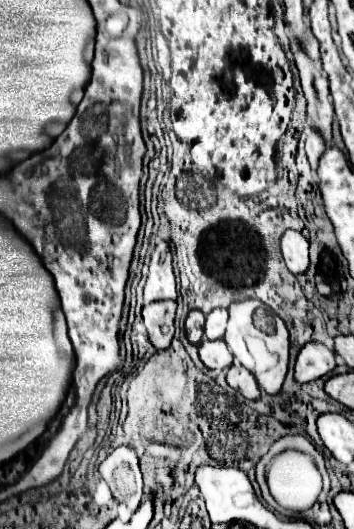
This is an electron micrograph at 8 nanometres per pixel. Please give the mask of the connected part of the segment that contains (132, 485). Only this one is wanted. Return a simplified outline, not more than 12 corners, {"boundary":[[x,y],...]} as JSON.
{"boundary":[[122,443],[100,463],[116,499],[142,501],[142,471],[134,447]]}

